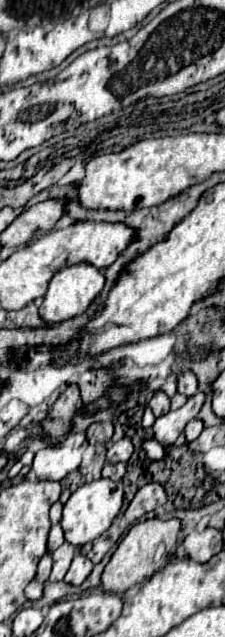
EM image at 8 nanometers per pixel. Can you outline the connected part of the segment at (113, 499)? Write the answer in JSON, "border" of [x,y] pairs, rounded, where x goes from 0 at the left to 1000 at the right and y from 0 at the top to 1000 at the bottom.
{"border":[[[440,750],[422,757],[369,760],[360,766],[342,766],[307,788],[280,794],[280,816],[271,816],[271,829],[289,835],[289,848],[316,851],[324,857],[369,857],[387,851],[413,851],[422,845],[440,845],[502,819],[502,813],[529,807],[547,794],[547,760],[484,754],[484,750]]]}

